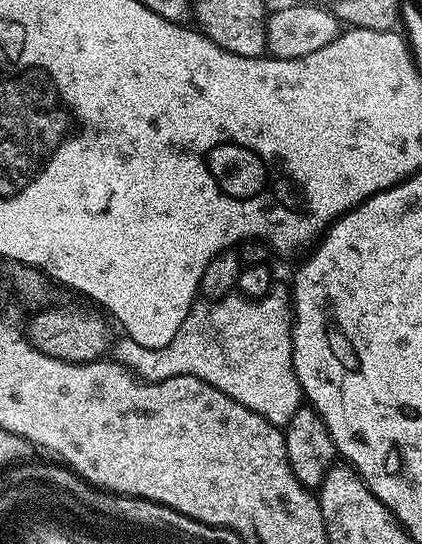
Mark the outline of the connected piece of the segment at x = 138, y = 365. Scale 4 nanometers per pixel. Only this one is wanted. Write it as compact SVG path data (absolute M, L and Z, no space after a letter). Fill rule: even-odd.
M228 292L208 306L196 305L165 348L141 348L132 338L123 336L114 343L114 357L132 374L149 382L178 374L197 376L269 420L269 424L286 428L301 404L301 391L291 351L293 302L283 294L272 292L252 300Z

